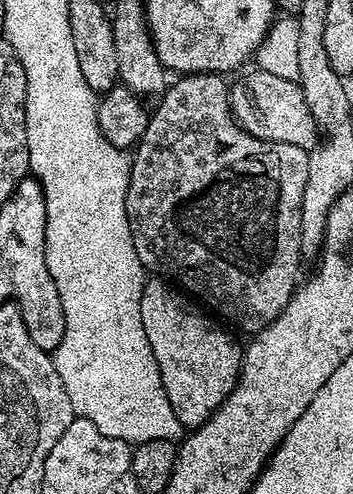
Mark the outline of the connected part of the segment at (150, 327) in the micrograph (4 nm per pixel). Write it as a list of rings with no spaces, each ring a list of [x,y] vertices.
[[[161,277],[148,278],[142,289],[141,301],[141,323],[145,328],[145,337],[149,337],[149,345],[153,349],[153,357],[157,357],[157,369],[161,369],[161,381],[165,385],[165,397],[169,397],[169,405],[173,405],[173,413],[175,414],[175,423],[181,425],[184,423],[187,429],[200,427],[205,420],[209,418],[214,411],[225,401],[225,397],[229,397],[229,393],[235,387],[235,381],[239,377],[239,367],[243,364],[243,353],[240,344],[235,344],[235,339],[226,331],[226,326],[218,327],[217,322],[212,316],[207,317],[197,306],[194,300],[191,300],[184,292],[176,289],[174,284]]]

